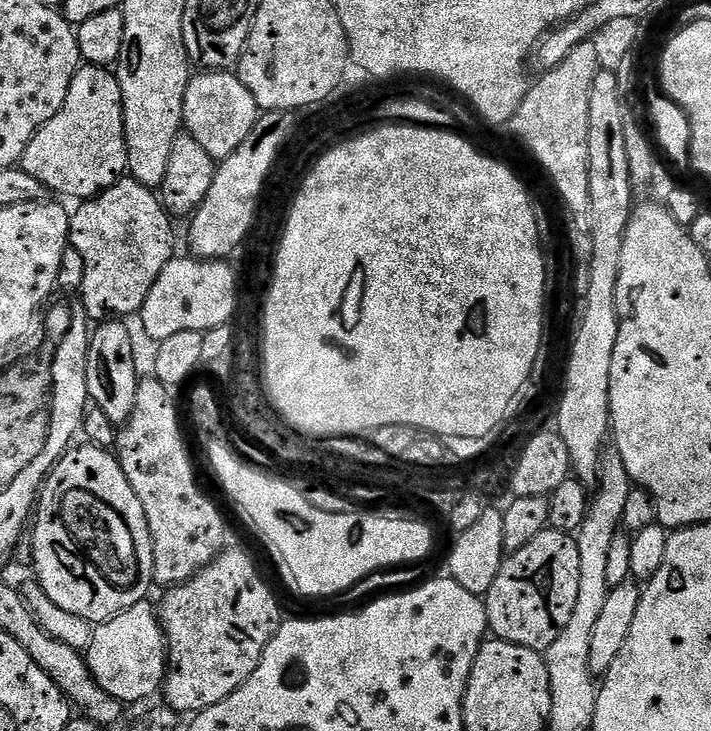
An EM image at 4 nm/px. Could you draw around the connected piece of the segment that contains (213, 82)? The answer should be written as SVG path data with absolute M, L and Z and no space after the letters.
M200 70L193 75L184 99L184 128L187 135L193 136L210 154L213 161L219 162L234 154L242 142L254 130L262 109L257 106L254 94L240 81L232 70Z

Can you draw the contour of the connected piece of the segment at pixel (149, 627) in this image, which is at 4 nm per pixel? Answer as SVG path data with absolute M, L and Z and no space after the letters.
M148 602L136 604L105 624L95 625L92 641L86 650L88 669L98 686L128 706L135 700L148 700L155 692L159 693L170 664L170 649L162 623L157 609L150 605Z

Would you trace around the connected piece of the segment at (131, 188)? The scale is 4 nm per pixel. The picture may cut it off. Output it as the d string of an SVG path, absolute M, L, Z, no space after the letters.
M126 176L78 207L70 218L69 243L82 254L86 266L80 300L89 319L100 322L111 316L126 318L139 313L163 267L176 256L171 215L161 197Z

